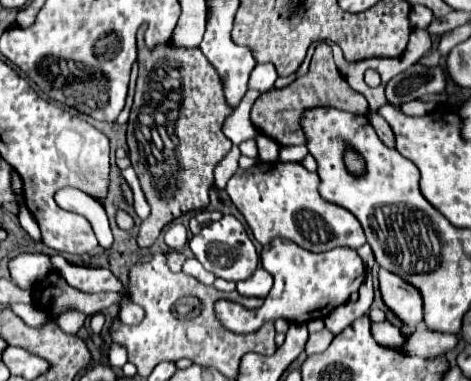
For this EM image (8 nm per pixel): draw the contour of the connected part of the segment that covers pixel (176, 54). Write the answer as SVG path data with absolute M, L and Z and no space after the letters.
M146 25L138 29L138 83L136 95L132 105L132 121L130 129L134 127L136 115L178 115L176 123L176 153L180 171L164 173L160 179L154 179L152 173L136 173L142 185L142 191L150 203L150 217L142 221L138 231L138 245L150 247L160 231L174 221L178 215L188 211L206 209L210 203L210 189L214 187L214 167L224 159L230 151L232 143L222 133L222 123L233 112L224 97L224 87L220 75L208 63L208 59L194 47L174 47L174 45L160 45L156 49L146 49L144 35Z

